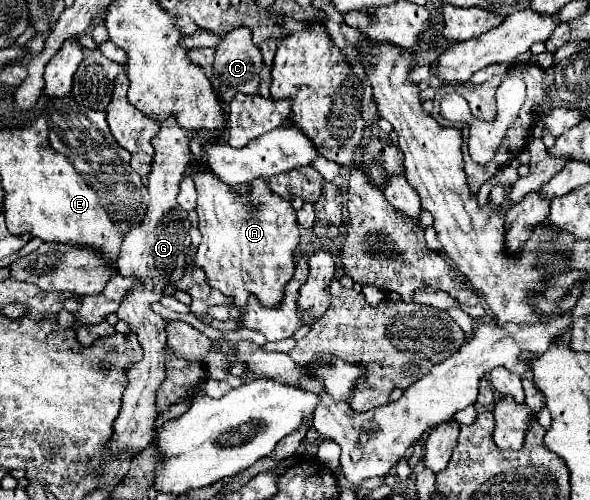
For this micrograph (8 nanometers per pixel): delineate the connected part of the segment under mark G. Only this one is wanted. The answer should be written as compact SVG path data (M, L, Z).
M166 119L160 127L160 133L152 139L152 145L154 145L154 161L152 161L152 171L148 175L148 191L150 191L150 205L148 205L148 211L146 211L146 217L144 221L134 227L122 241L122 251L120 251L120 259L116 263L116 269L120 275L124 277L134 277L142 283L142 287L134 287L126 297L124 301L120 303L118 307L118 319L128 323L130 329L138 335L138 341L142 345L142 351L144 351L144 359L140 363L134 363L126 375L128 375L128 387L124 391L124 397L122 397L122 409L120 409L120 415L116 417L114 421L114 435L112 439L108 441L108 453L110 455L120 455L122 451L126 453L140 453L144 451L150 443L152 443L152 435L154 435L154 421L156 421L156 391L160 387L160 383L164 381L166 377L166 357L164 357L164 351L166 351L166 321L156 315L150 305L160 301L162 295L164 295L164 289L172 285L172 281L180 281L182 275L184 275L184 269L186 269L186 251L190 247L190 221L188 221L188 213L182 211L176 203L176 197L178 197L178 187L180 187L180 181L184 177L184 171L186 167L190 165L190 145L188 145L188 131L180 129L180 125L176 123L176 119Z

